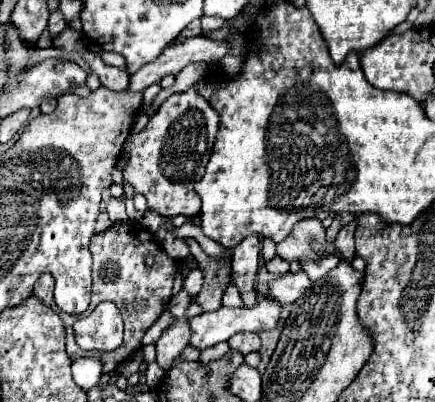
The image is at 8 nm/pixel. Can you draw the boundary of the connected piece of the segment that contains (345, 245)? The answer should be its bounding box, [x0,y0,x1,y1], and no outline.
[336,219,356,261]

